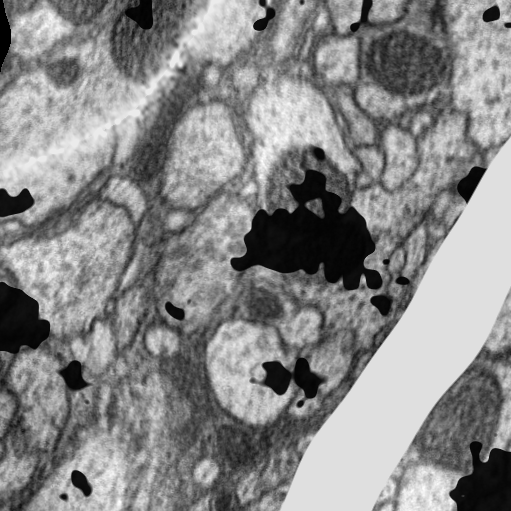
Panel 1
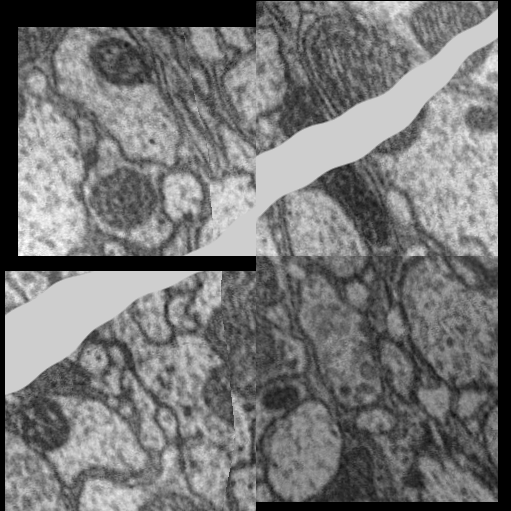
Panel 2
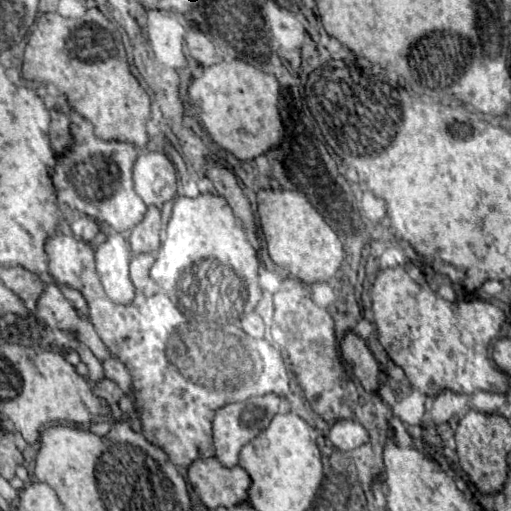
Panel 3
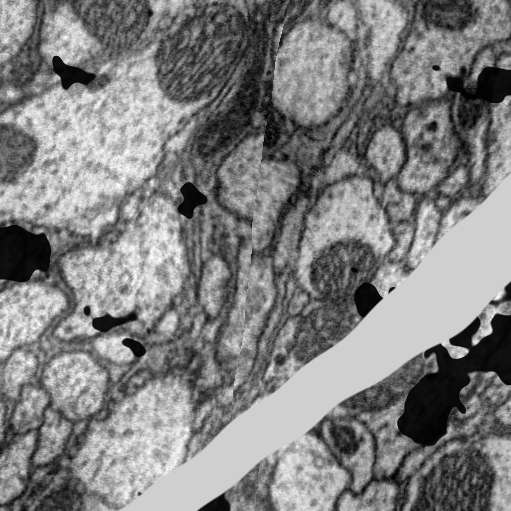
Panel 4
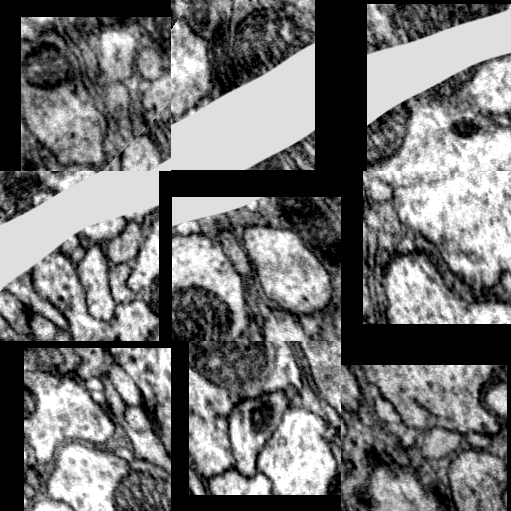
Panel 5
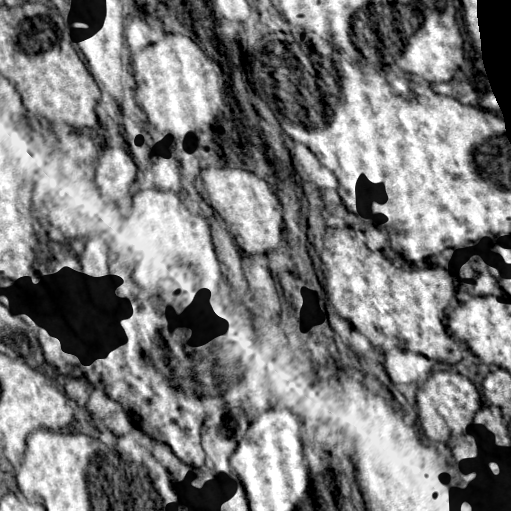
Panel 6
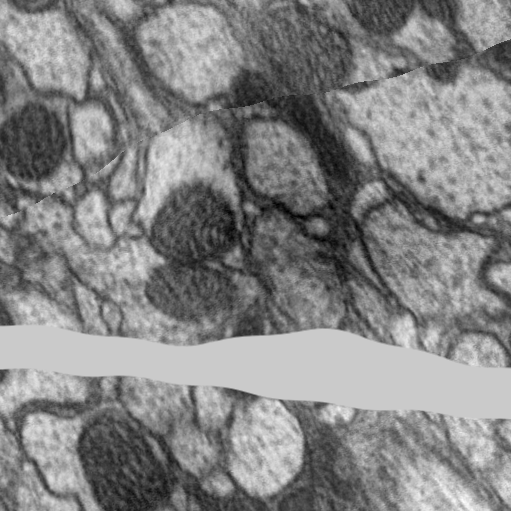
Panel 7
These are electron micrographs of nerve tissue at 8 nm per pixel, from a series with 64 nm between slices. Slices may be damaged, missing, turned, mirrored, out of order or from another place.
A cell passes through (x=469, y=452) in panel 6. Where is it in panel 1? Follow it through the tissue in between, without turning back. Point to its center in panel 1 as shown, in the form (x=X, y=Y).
(x=14, y=473)

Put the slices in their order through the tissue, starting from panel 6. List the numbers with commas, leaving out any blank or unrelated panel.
6, 4, 5, 3, 2, 7, 1

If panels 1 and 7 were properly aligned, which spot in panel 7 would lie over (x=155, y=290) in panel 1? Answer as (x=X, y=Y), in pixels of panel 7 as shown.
(x=345, y=291)

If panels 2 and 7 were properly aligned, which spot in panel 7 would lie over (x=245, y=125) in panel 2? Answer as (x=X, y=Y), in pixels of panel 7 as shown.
(x=157, y=83)

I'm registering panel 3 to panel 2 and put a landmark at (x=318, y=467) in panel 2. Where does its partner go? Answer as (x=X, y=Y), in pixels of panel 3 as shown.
(x=297, y=485)

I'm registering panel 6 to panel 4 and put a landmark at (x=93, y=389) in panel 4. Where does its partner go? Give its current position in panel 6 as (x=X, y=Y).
(x=432, y=413)

